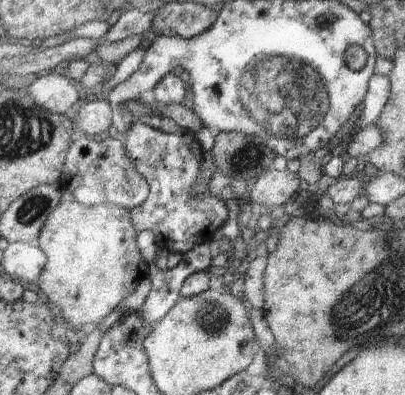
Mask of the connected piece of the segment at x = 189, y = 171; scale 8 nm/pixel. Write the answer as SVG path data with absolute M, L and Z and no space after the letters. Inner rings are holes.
M137 121L129 129L124 140L135 167L141 171L141 175L147 179L150 187L149 197L145 203L132 210L133 223L139 232L151 231L159 249L167 249L167 251L181 254L191 251L195 245L201 245L205 241L211 242L215 231L226 224L229 211L225 202L210 195L209 190L199 193L197 197L191 195L191 187L197 183L197 179L201 175L201 163L203 163L203 153L205 152L196 135L189 130L180 130L169 134Z

